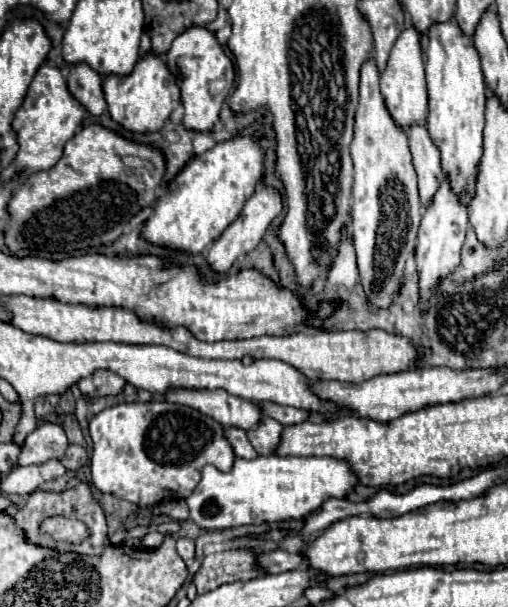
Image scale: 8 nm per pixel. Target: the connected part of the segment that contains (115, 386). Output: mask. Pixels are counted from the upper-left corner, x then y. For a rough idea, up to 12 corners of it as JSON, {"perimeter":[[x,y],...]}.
{"perimeter":[[110,370],[80,378],[78,388],[90,398],[112,396],[124,380]]}

